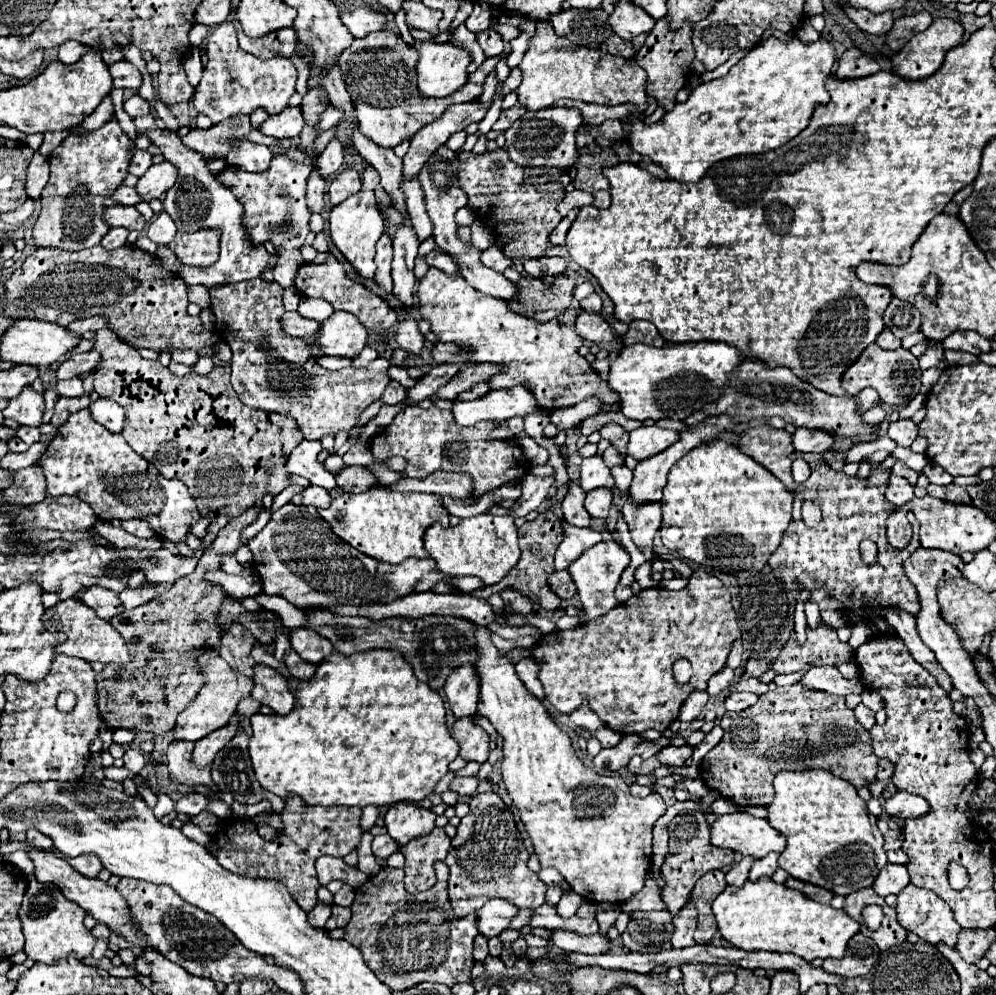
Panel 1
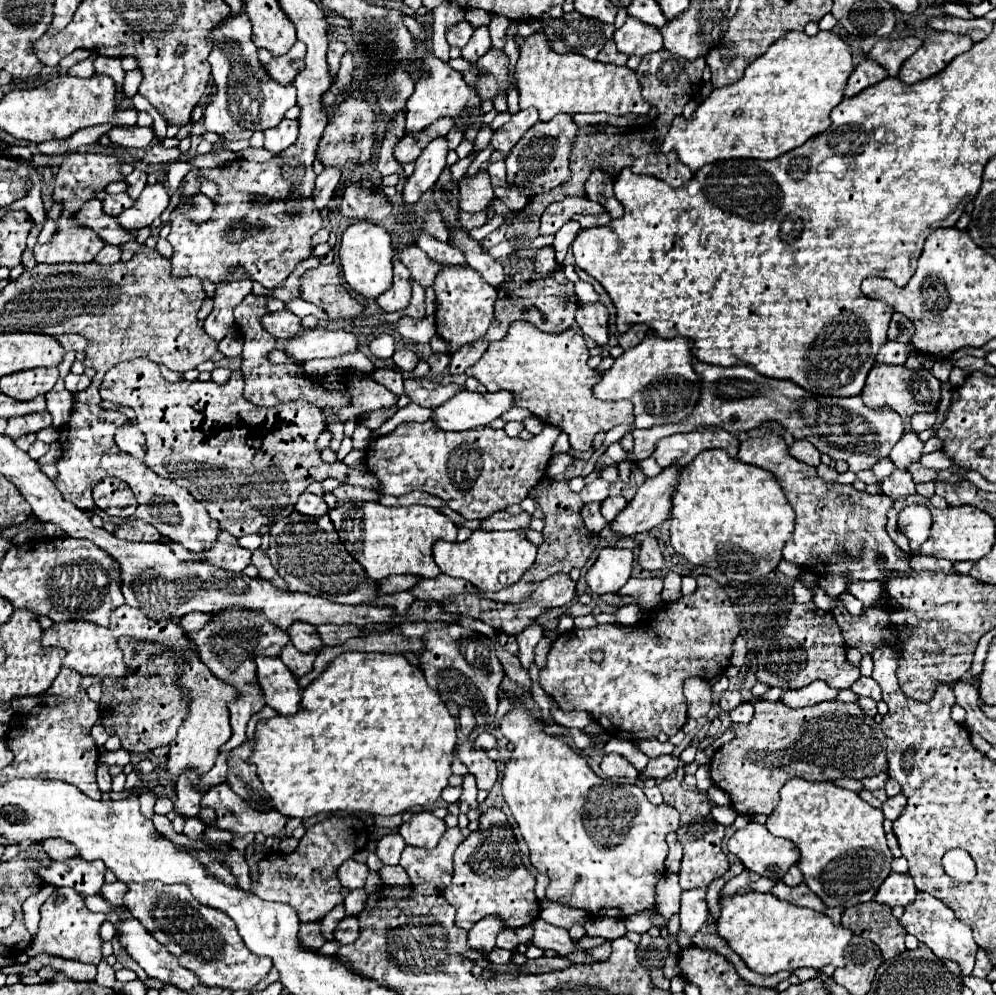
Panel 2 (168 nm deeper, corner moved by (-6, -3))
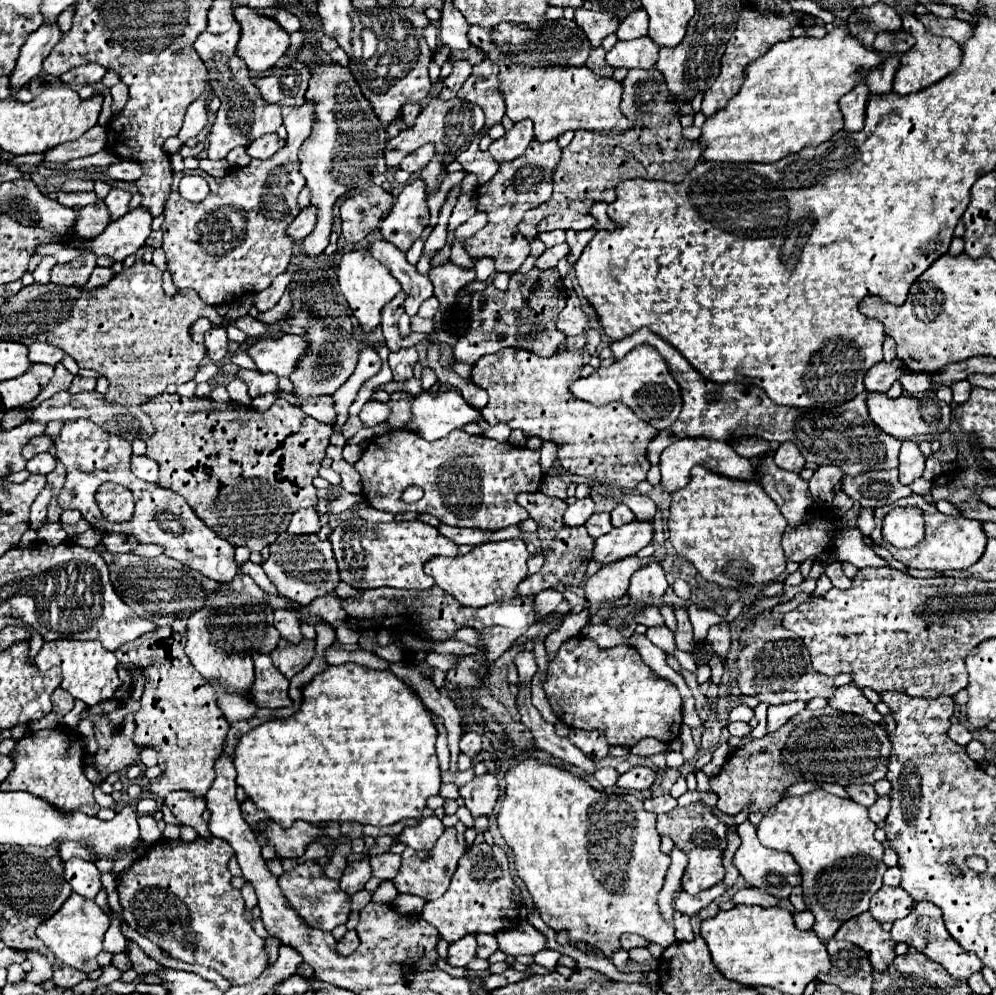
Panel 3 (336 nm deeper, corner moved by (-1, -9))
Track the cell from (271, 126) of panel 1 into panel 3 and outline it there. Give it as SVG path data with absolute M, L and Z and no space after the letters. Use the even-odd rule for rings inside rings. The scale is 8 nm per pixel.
M268 134L268 136L262 136L260 140L256 140L254 144L248 146L248 154L252 158L270 158L274 156L286 142L278 136L278 134Z

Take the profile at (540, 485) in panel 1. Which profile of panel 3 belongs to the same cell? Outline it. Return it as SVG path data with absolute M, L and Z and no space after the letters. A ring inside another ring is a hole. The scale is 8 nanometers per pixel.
M440 524L438 526L440 534L448 536L450 540L454 540L456 544L470 544L470 546L476 546L476 544L482 544L482 542L488 542L494 534L494 530L478 530L478 528L452 528L452 526L444 526Z

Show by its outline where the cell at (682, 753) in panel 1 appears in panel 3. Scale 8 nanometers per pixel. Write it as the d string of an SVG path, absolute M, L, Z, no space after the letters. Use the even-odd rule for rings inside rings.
M632 766L626 774L620 776L618 786L626 790L644 790L656 782L656 772L646 766Z

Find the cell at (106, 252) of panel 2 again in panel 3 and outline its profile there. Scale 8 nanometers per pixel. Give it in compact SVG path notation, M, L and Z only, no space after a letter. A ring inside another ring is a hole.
M96 266L92 276L90 276L90 280L88 280L88 284L86 284L86 288L98 288L100 284L108 284L108 280L112 280L112 276L114 276L112 268Z

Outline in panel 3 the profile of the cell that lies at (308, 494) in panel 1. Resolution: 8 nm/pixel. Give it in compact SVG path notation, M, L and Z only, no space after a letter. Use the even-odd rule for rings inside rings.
M300 508L292 514L288 532L292 534L312 534L320 530L320 514L316 508Z

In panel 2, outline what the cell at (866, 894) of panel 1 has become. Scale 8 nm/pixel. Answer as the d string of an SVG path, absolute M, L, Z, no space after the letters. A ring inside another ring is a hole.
M869 902L865 906L851 906L843 912L841 924L853 934L875 942L885 960L905 950L905 930L885 904Z

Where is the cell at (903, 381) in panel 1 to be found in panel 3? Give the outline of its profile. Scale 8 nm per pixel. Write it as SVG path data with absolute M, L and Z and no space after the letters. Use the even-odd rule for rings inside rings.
M926 390L920 392L918 396L908 396L902 392L902 396L898 398L890 398L884 392L868 392L866 398L866 406L868 406L868 414L874 420L874 424L878 424L884 432L896 436L896 438L916 438L922 434L928 436L938 436L942 432L948 430L950 426L950 406L942 400L932 400L936 394Z

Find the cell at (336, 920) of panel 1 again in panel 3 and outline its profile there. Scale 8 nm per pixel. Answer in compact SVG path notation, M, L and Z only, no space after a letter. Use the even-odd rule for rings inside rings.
M348 930L346 934L344 934L344 938L340 938L338 940L338 952L342 954L342 956L348 956L348 954L352 954L352 950L356 950L358 948L358 934L356 934L356 930Z

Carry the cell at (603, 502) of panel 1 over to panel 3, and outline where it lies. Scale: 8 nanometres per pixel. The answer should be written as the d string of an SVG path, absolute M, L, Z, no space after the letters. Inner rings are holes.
M618 504L618 506L610 512L610 516L612 516L612 524L614 524L614 526L620 526L620 524L626 524L628 520L634 520L632 510L630 510L628 506L624 506L624 504Z

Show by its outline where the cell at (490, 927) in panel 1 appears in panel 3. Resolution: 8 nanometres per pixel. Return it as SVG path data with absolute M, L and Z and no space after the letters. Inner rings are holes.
M466 934L460 940L450 944L448 964L452 964L452 966L468 966L468 962L472 962L476 958L476 950L478 950L476 934Z

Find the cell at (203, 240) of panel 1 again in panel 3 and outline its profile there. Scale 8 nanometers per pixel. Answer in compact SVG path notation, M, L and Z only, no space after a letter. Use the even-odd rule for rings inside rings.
M304 100L304 104L300 104L300 106L282 108L282 120L284 120L284 126L288 130L286 146L264 162L252 160L248 166L232 168L224 178L214 178L200 168L198 170L174 172L172 192L170 192L170 198L168 198L166 208L164 208L166 220L162 224L162 232L164 232L162 250L166 252L166 260L168 260L168 266L172 272L172 280L174 280L174 286L178 290L192 288L198 292L198 296L206 304L218 306L218 304L234 302L236 298L240 298L246 292L258 294L258 292L266 290L272 284L272 280L280 272L286 270L288 262L294 256L294 248L296 248L296 242L288 236L286 230L288 230L290 222L300 212L298 194L306 184L304 176L300 174L298 150L300 150L302 142L312 132L314 110L316 110L316 102L310 102L310 100ZM184 174L198 174L198 176L204 176L204 180L208 182L210 192L202 202L188 202L188 200L182 200L182 196L178 194L178 182Z

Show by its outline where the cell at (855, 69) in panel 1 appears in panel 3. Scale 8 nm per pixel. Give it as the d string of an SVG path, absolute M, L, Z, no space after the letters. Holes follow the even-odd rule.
M864 72L862 80L848 94L844 94L838 102L844 116L844 130L848 132L856 132L864 126L864 108L870 96L870 90L866 86L866 74L868 72Z

